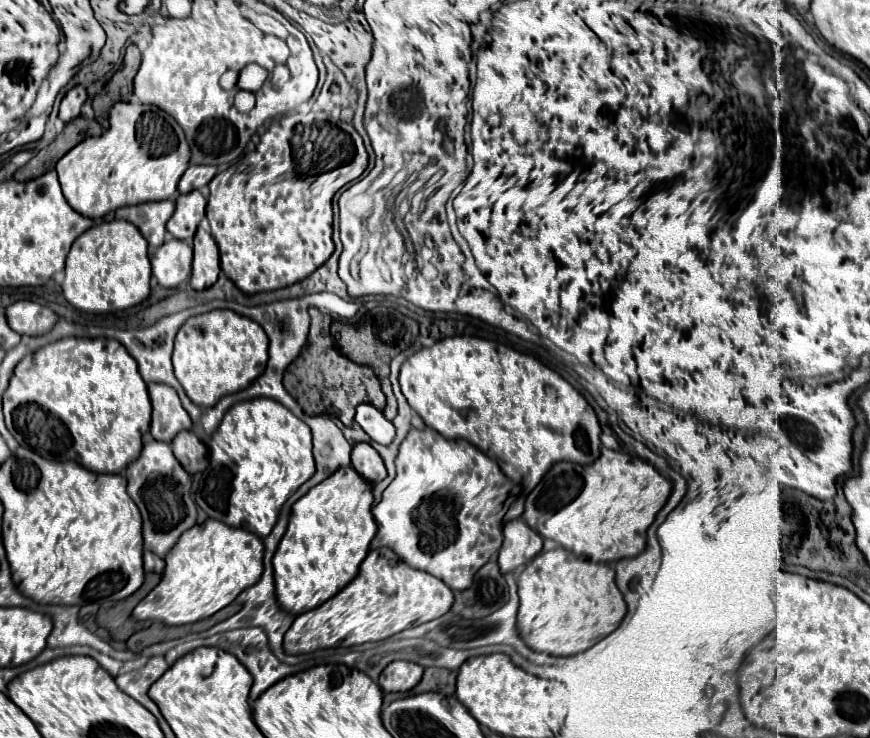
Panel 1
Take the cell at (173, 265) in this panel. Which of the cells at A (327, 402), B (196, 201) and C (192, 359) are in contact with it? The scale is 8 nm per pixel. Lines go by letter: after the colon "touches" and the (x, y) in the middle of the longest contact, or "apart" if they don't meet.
A: apart
B: touches (180, 239)
C: apart

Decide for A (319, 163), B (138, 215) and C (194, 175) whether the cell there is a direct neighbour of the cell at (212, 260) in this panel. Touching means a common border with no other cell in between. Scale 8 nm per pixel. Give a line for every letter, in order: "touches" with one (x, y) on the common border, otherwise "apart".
A: touches (217, 248)
B: apart
C: apart

